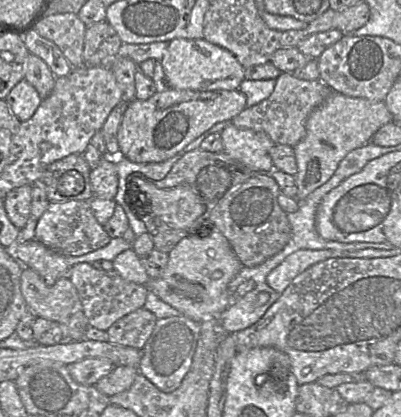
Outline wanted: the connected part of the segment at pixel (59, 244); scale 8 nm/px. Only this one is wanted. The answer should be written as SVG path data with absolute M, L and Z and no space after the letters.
M89 201L50 202L35 228L35 239L64 256L81 256L106 246L112 238L96 220Z

